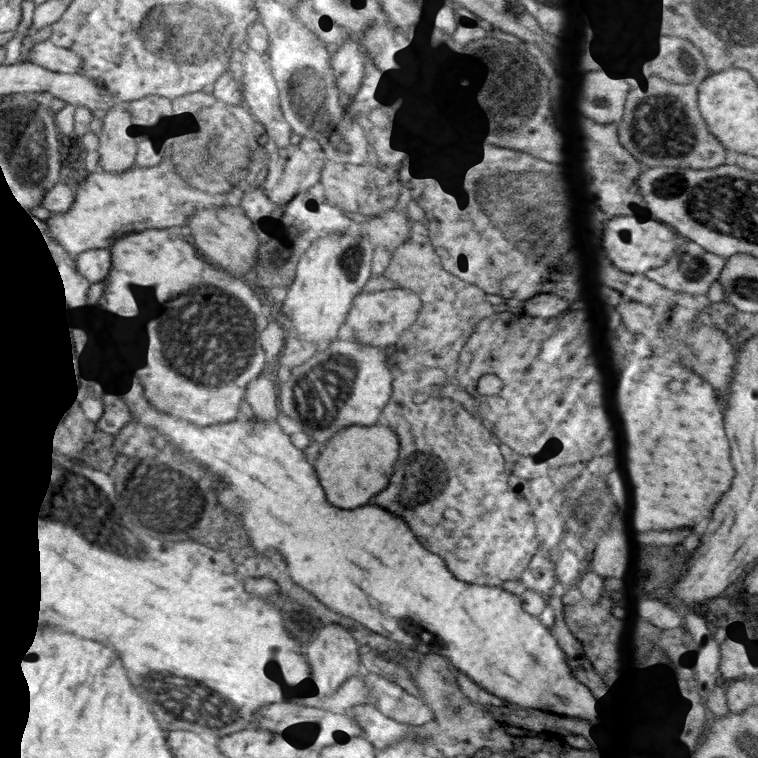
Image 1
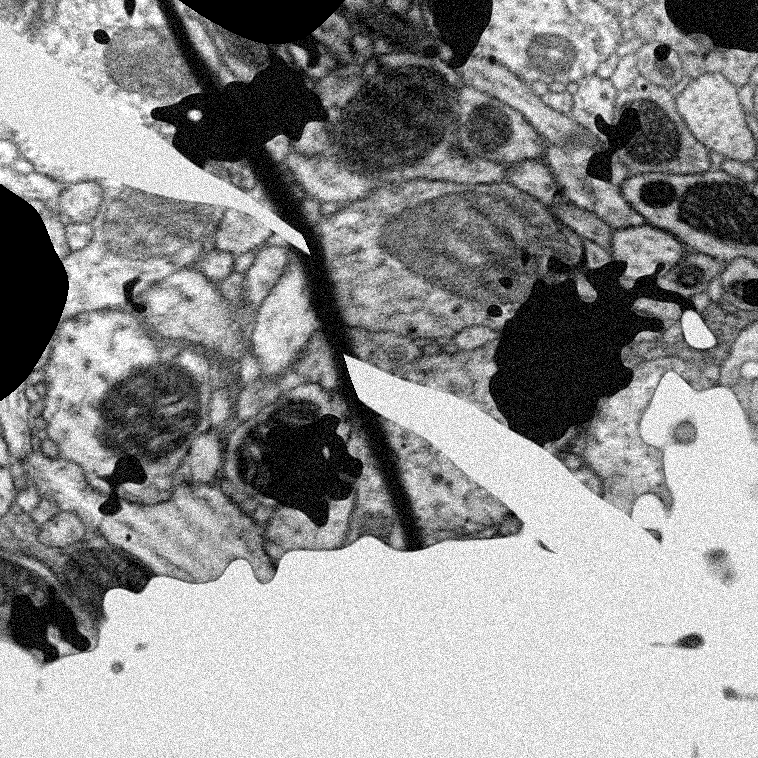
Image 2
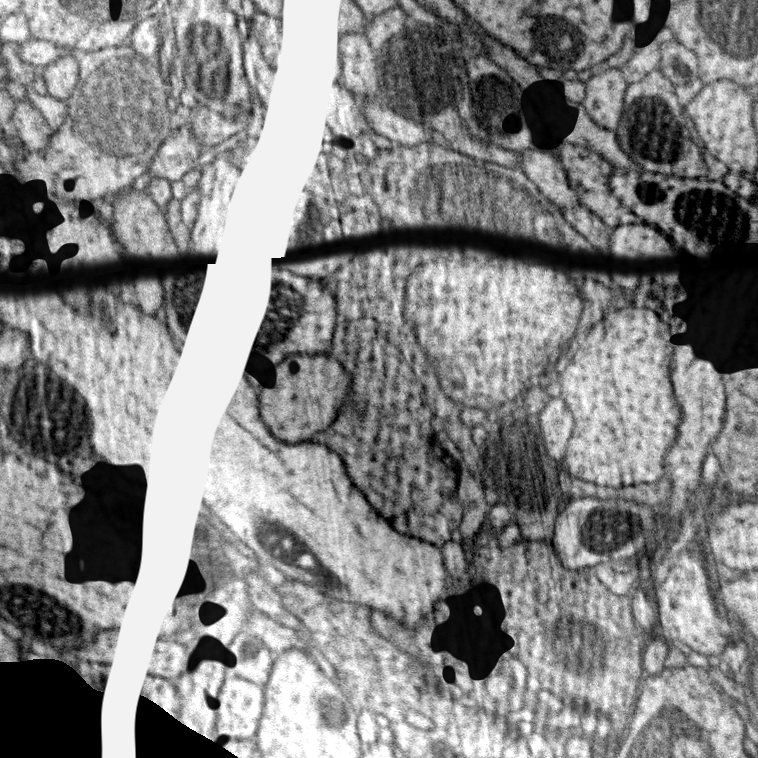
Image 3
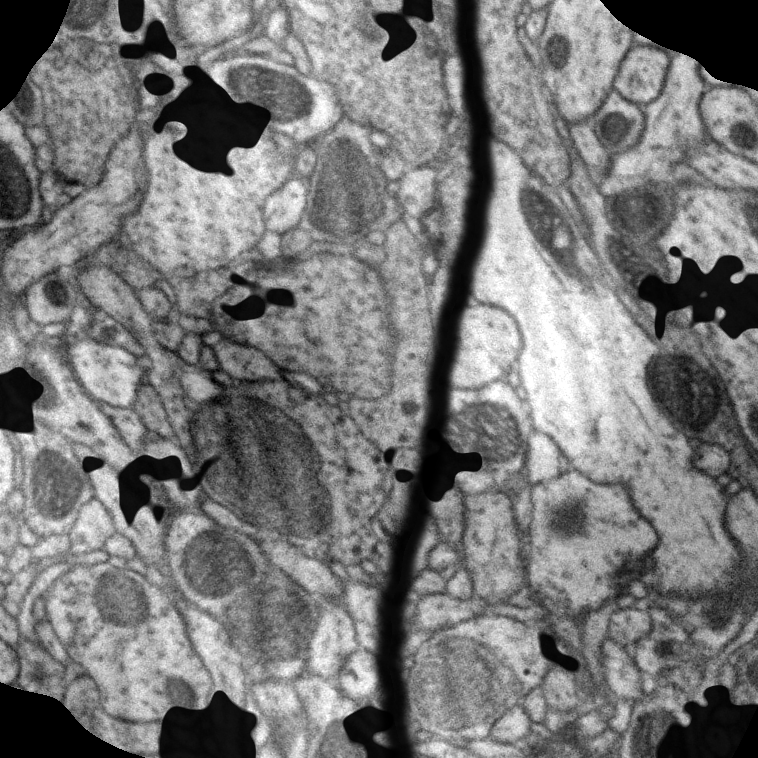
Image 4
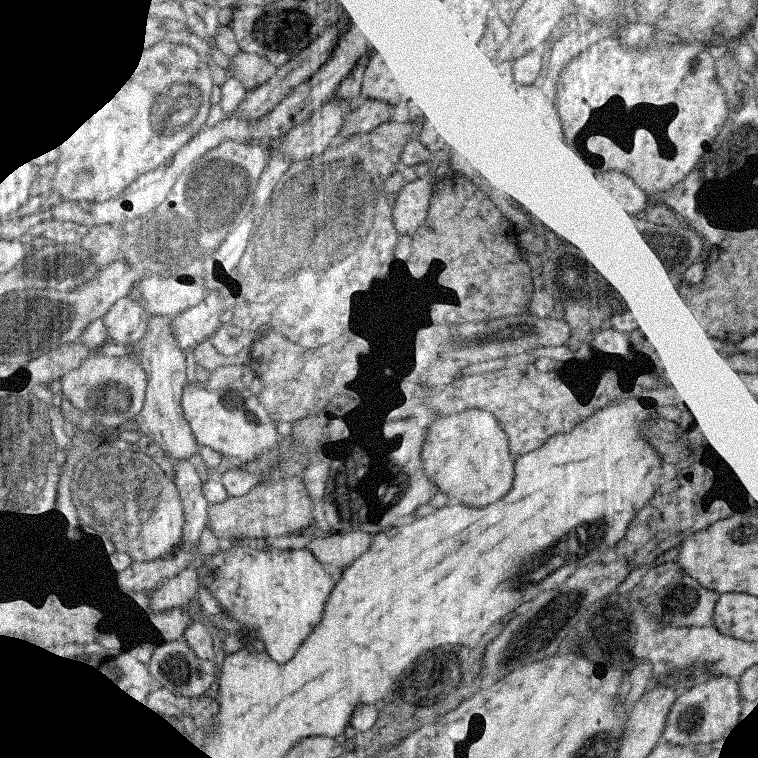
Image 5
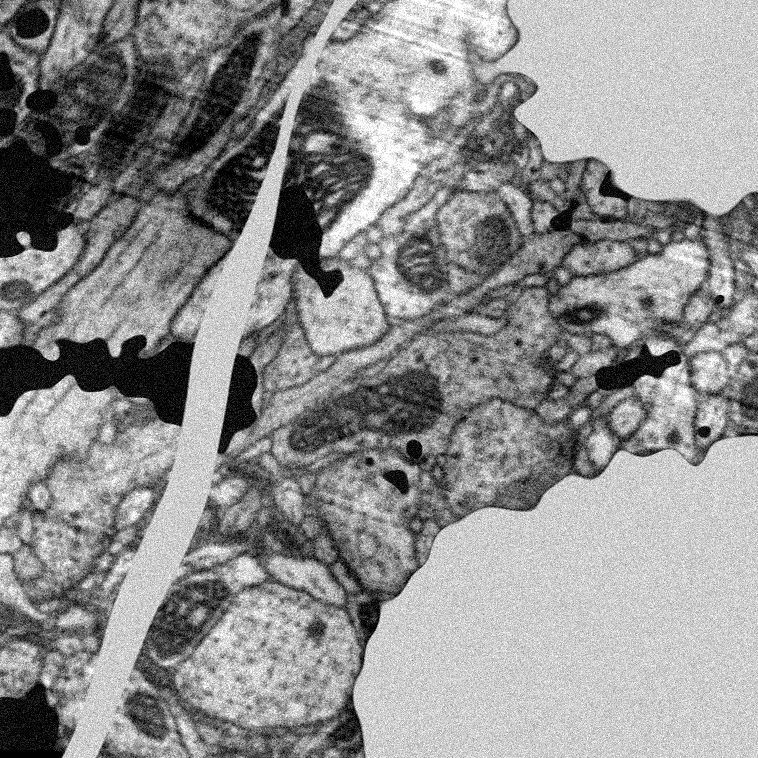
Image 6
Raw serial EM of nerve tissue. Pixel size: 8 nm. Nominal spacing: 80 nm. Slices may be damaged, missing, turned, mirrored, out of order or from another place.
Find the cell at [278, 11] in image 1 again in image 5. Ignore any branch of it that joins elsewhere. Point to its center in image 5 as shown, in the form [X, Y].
[119, 387]

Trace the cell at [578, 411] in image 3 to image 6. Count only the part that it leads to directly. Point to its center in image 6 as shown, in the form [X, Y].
[281, 658]

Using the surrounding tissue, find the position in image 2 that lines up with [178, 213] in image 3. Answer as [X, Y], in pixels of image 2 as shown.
[249, 287]

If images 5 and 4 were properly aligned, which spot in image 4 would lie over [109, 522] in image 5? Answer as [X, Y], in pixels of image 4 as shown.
[489, 700]

